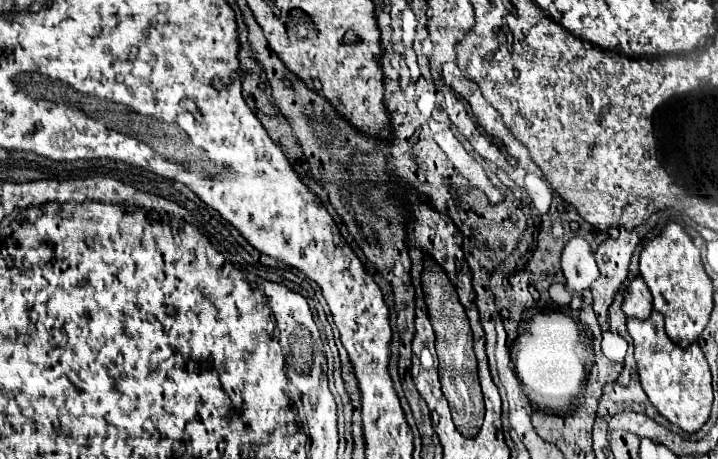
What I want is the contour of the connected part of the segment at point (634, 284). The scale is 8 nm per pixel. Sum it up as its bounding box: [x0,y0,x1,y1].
[622,274,652,320]

